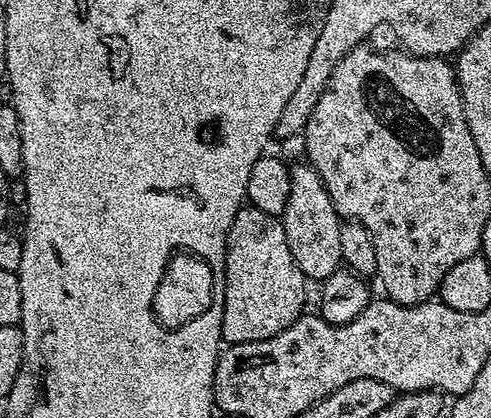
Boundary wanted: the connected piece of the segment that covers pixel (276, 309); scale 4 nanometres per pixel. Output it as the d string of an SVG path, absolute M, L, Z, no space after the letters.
M251 206L240 208L224 248L223 343L258 342L282 334L305 311L304 287L302 270L294 262L290 246L286 246L283 219Z

